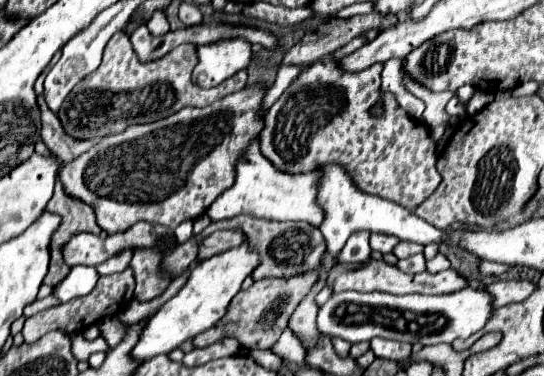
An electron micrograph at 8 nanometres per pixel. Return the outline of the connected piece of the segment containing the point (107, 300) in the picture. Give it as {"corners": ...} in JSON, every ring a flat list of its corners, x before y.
{"corners":[[127,268,121,274,103,276,103,278,99,278,95,290,89,296,73,300,73,302,67,302,67,304,61,304,57,308,49,308,45,312,39,312,39,314,27,318,25,326,23,326,23,332,21,332,23,338,25,338,25,344,37,342,41,336,45,336,51,330,63,330,63,332,71,334,71,332,85,330,87,326,99,322,105,316,115,316,125,304,129,304,133,300,133,290,135,290,135,280,133,280,133,270,131,268]]}

